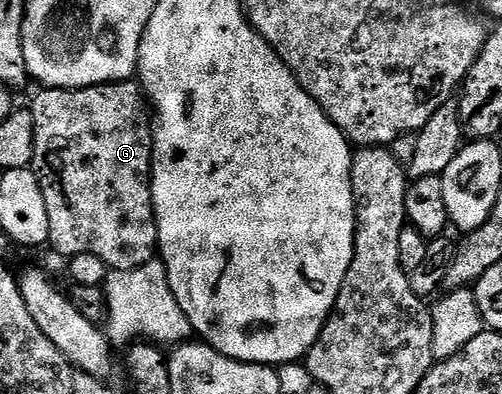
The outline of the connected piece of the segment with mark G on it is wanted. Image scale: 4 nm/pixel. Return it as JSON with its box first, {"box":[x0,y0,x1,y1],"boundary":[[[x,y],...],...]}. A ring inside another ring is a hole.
{"box":[28,80,159,270],"boundary":[[[127,80],[79,90],[39,91],[28,109],[34,125],[32,169],[48,207],[49,245],[55,246],[66,260],[81,254],[100,256],[110,270],[131,270],[155,261],[159,253],[158,225],[150,191],[154,136],[152,114],[141,85]]]}

